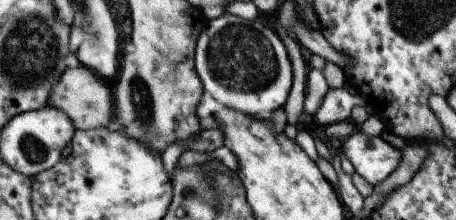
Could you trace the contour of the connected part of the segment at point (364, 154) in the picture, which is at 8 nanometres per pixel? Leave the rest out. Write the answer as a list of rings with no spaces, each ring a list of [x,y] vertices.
[[[354,130],[340,140],[340,151],[351,163],[353,171],[373,185],[384,180],[400,163],[400,150],[380,136]]]

